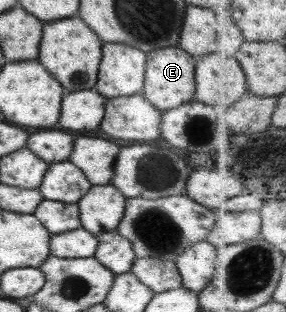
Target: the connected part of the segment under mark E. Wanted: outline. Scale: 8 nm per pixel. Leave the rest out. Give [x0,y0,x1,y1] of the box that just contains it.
[140,47,195,110]

